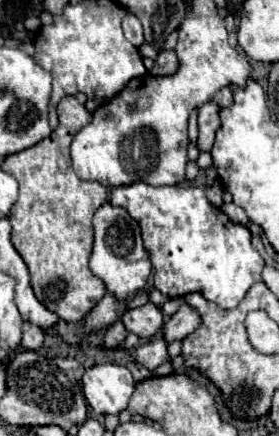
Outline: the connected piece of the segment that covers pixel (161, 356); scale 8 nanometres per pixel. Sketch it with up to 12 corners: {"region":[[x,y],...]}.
{"region":[[161,336],[137,348],[137,362],[149,370],[169,360]]}

